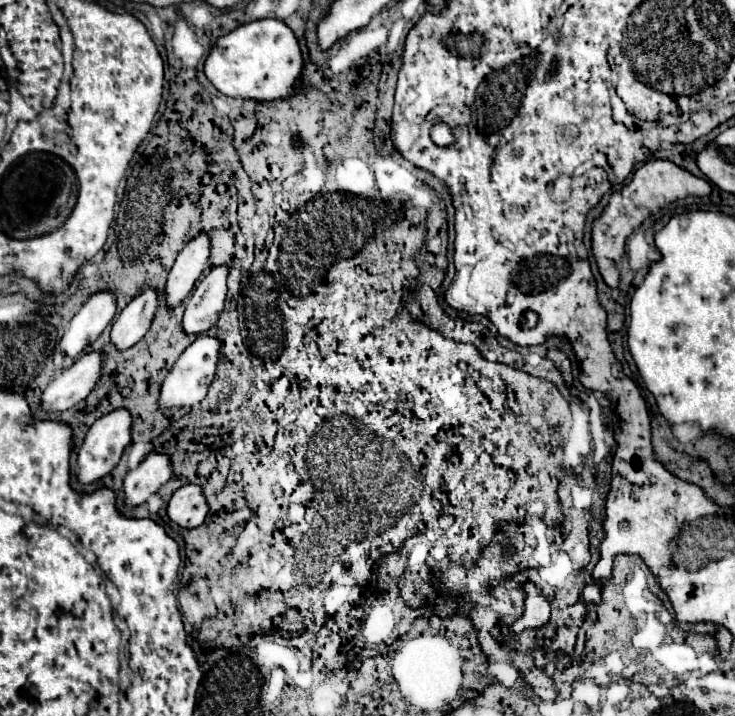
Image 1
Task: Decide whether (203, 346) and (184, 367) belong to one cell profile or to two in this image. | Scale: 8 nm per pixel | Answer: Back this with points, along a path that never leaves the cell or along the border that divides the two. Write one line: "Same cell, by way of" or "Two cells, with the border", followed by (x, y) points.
Same cell, by way of (192, 357)

